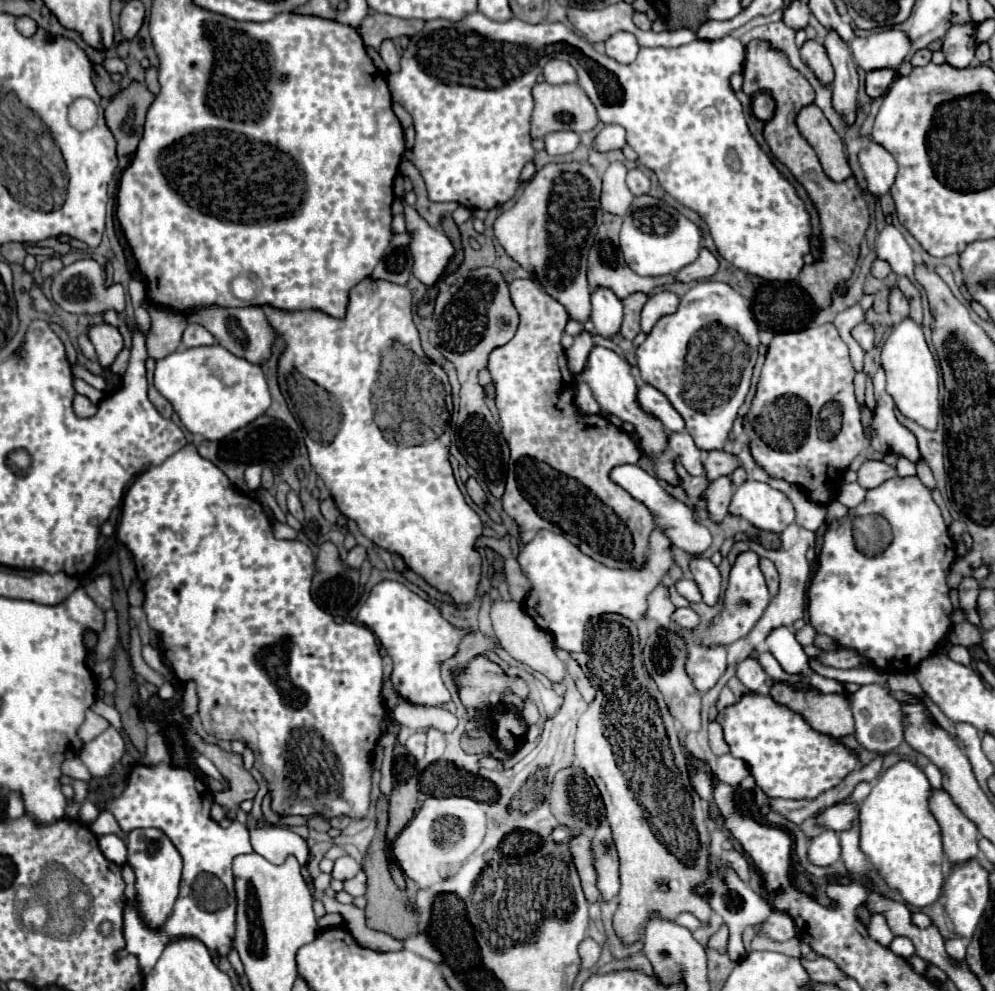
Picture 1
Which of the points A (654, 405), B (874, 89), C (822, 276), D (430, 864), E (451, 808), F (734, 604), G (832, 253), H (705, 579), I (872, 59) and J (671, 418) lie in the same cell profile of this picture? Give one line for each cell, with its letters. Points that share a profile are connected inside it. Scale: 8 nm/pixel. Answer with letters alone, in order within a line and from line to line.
A J
B
C G
D E
F
H
I

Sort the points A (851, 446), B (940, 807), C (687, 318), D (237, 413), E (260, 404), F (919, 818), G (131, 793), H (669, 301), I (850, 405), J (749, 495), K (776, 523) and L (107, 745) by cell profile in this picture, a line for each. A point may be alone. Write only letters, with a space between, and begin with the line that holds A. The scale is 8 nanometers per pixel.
A I
B
C
D E
F
G
H
J K
L

